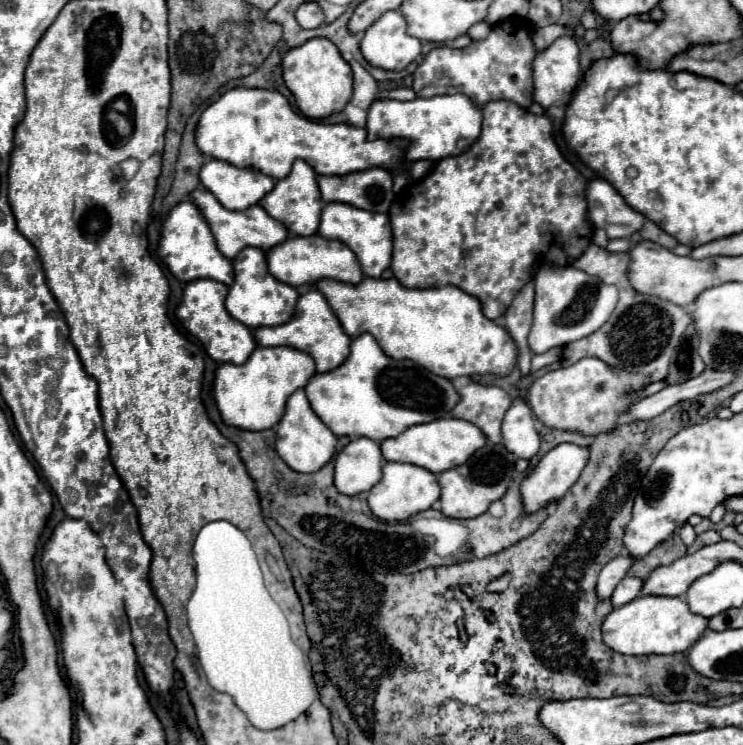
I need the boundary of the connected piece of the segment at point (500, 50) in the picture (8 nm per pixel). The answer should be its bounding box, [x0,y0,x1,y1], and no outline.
[413,20,537,110]

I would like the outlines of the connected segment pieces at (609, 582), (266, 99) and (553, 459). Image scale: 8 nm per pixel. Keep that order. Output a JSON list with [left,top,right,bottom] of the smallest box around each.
[[597,556,635,602],[195,88,405,180],[519,444,589,514]]

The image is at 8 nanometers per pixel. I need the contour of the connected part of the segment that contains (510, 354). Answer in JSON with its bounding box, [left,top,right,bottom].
[315,278,517,378]

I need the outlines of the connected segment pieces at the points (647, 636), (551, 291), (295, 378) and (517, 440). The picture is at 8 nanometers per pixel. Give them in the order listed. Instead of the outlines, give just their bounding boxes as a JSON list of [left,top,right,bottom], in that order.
[[601,596,707,656],[529,264,617,354],[213,346,315,430],[503,400,539,458]]

